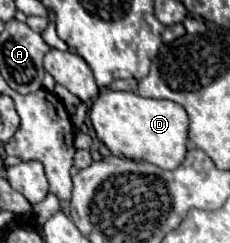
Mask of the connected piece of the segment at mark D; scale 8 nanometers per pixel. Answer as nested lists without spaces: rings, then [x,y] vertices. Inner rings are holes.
[[[109,90],[101,92],[93,100],[89,116],[99,140],[111,150],[113,156],[147,160],[163,170],[175,170],[185,160],[189,116],[177,102],[143,98],[135,92]]]

